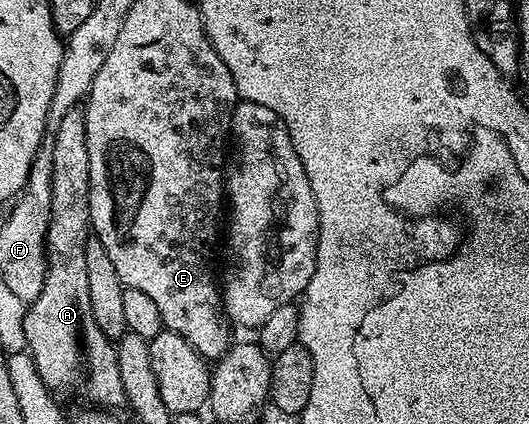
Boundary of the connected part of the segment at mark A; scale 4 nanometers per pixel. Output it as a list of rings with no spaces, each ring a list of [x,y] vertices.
[[[73,108],[70,112],[66,112],[66,116],[62,116],[60,122],[55,123],[54,130],[56,135],[50,138],[52,144],[52,179],[50,180],[50,220],[48,221],[48,231],[44,237],[44,249],[46,251],[46,269],[44,271],[44,283],[42,284],[42,292],[38,292],[38,296],[28,306],[28,315],[24,317],[24,327],[26,328],[26,344],[28,345],[27,353],[31,354],[34,364],[38,368],[38,376],[42,376],[42,380],[48,385],[48,389],[60,394],[77,394],[80,398],[85,398],[85,403],[95,404],[100,408],[120,408],[125,405],[124,389],[122,388],[122,380],[118,372],[118,360],[116,359],[116,348],[113,339],[107,338],[102,332],[102,328],[98,328],[98,323],[94,321],[94,312],[90,312],[90,283],[86,277],[86,244],[90,237],[90,152],[86,148],[86,124],[84,123],[84,111],[80,108]]]

